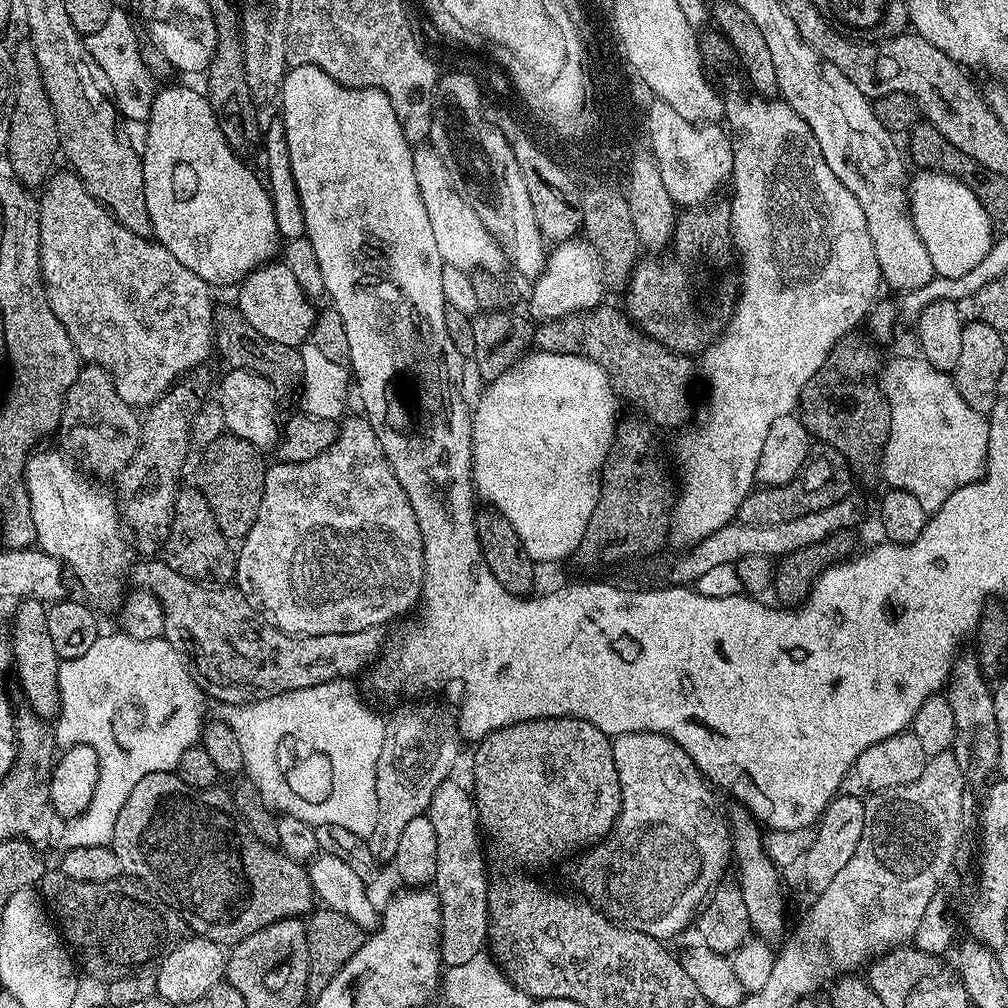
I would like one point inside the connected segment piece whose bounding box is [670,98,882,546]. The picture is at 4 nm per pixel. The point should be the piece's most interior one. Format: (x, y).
(807, 274)

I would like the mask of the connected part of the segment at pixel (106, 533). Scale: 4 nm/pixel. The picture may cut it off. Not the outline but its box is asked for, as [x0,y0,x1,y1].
[24,451,134,609]

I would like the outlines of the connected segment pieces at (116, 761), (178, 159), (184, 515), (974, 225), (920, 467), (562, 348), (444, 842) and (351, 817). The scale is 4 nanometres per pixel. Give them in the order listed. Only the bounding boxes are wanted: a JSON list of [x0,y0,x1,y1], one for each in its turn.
[[54,634,206,848],[142,87,278,286],[162,486,237,586],[908,170,994,278],[878,356,988,512],[534,308,692,429],[426,778,490,969],[226,679,385,837]]

